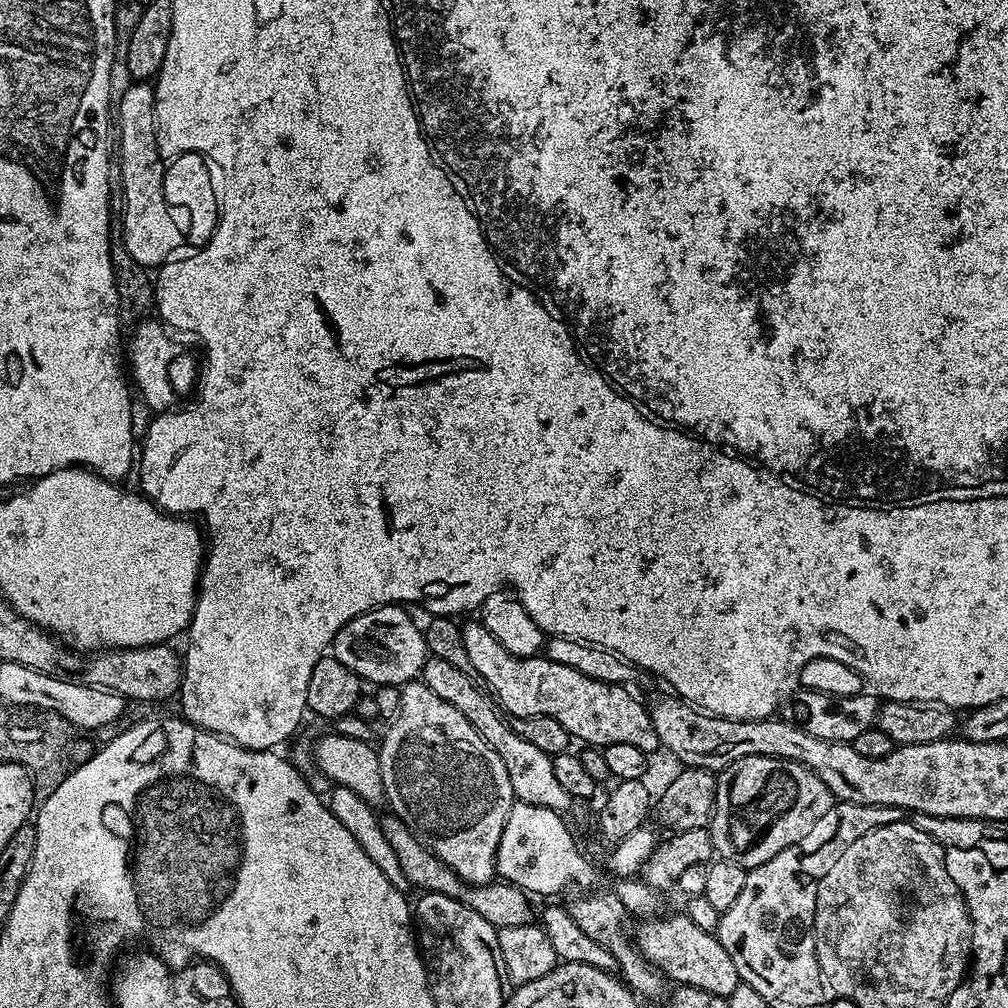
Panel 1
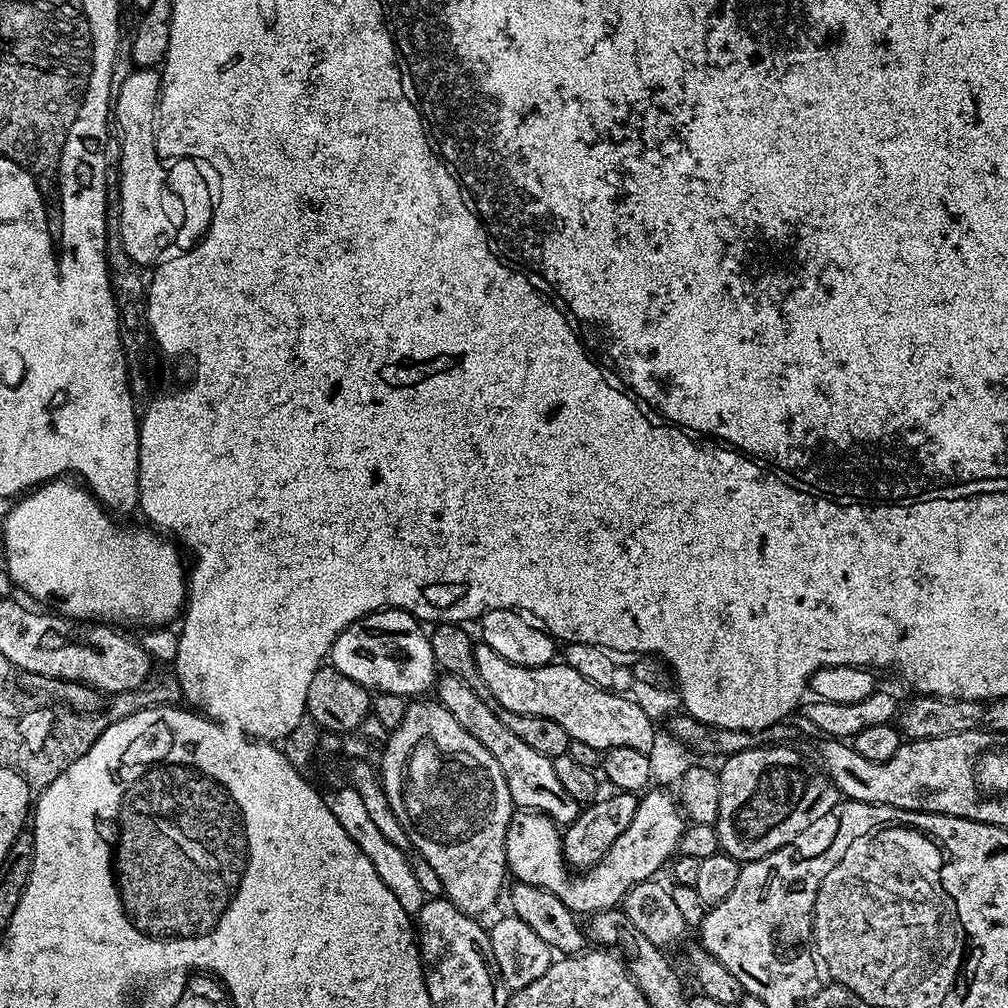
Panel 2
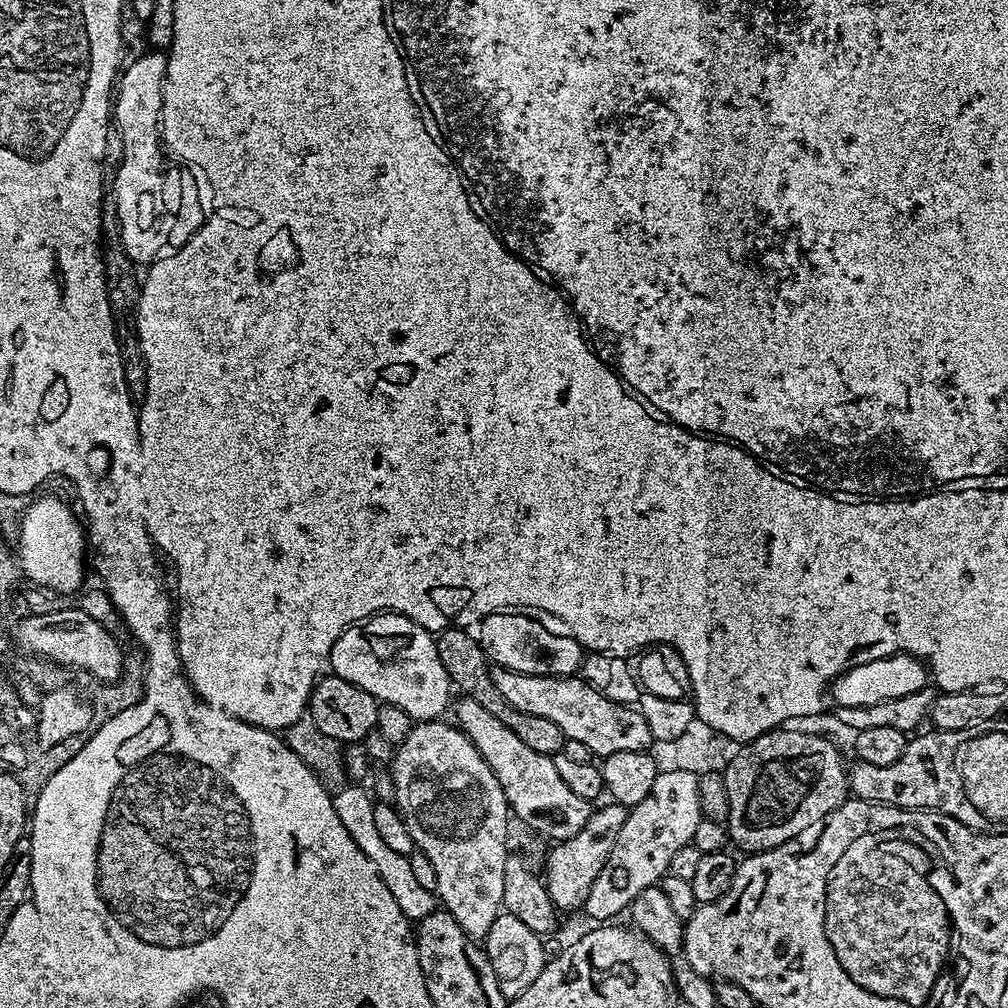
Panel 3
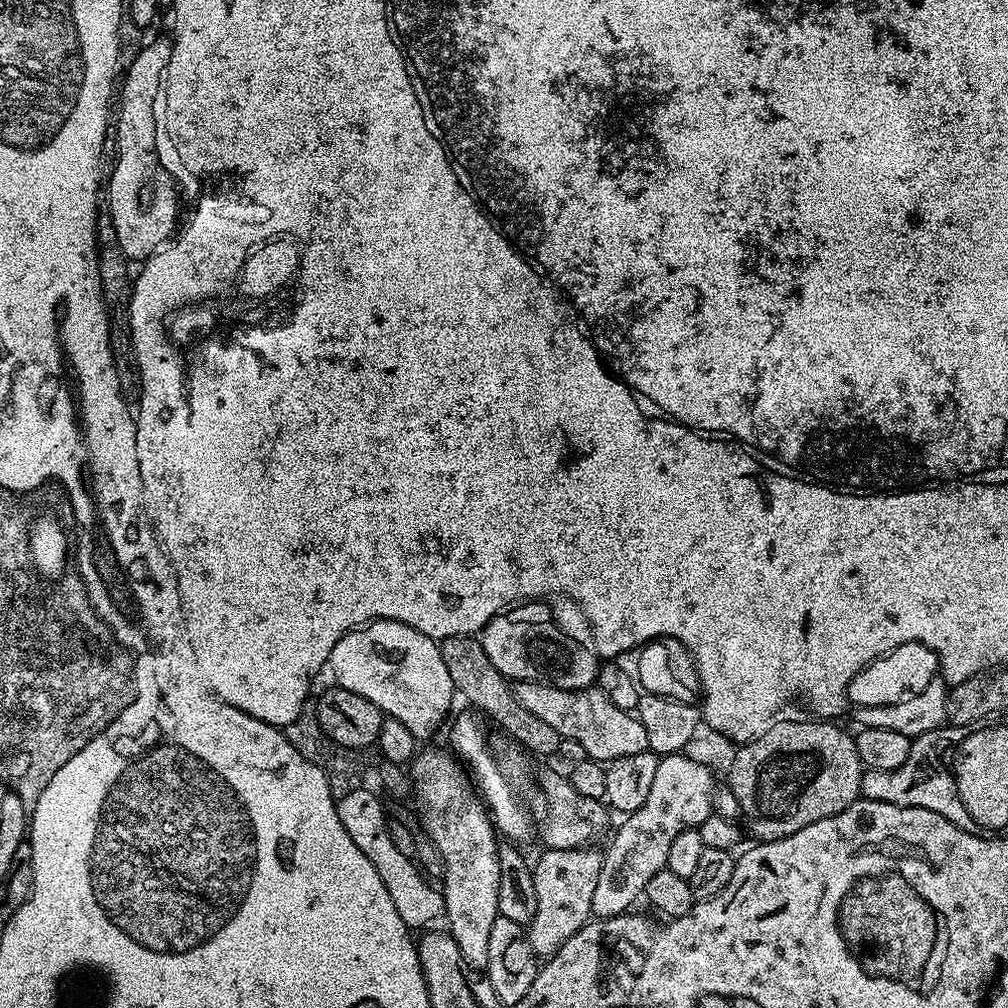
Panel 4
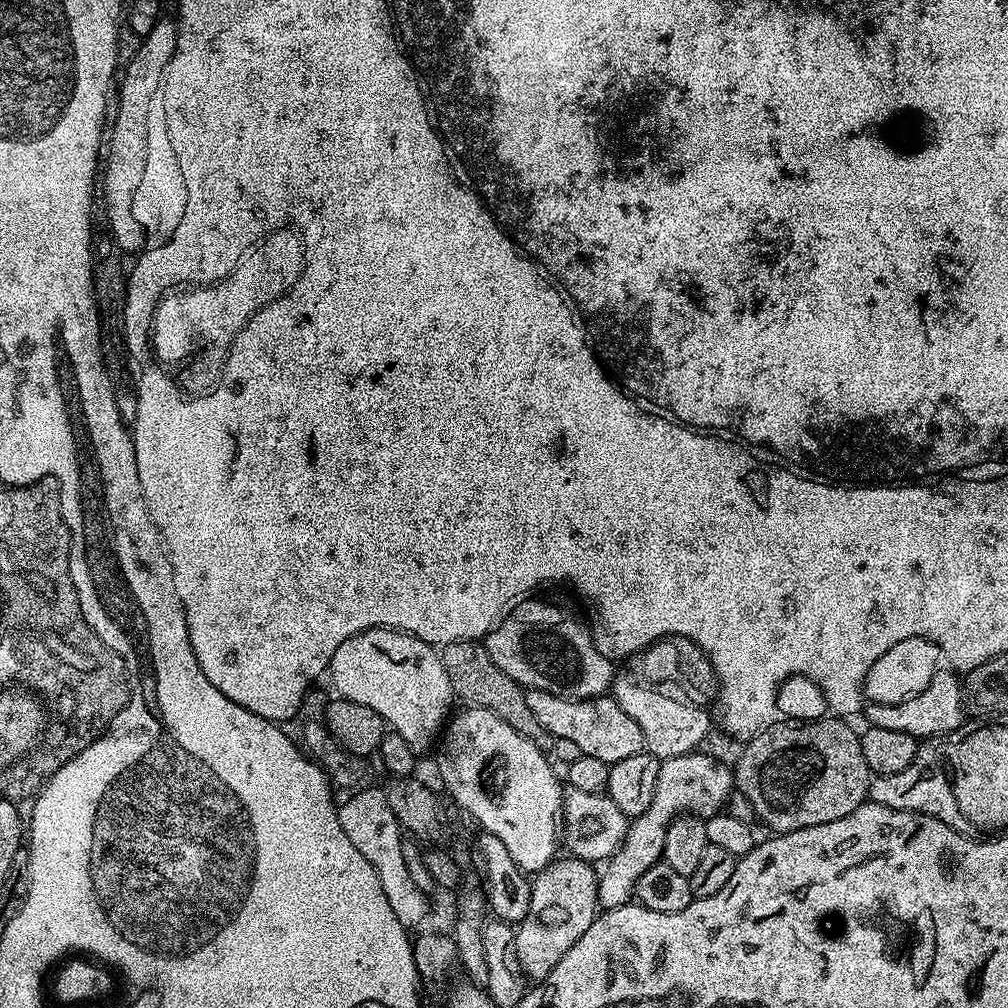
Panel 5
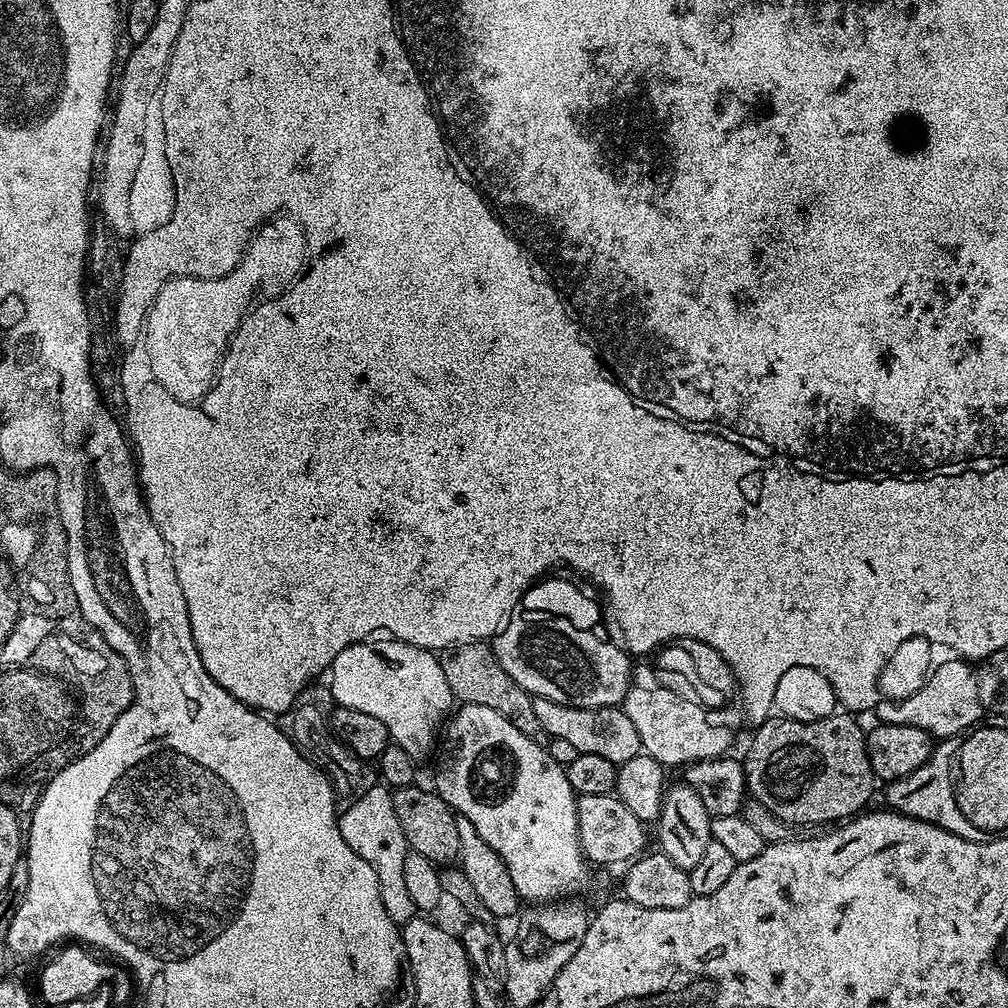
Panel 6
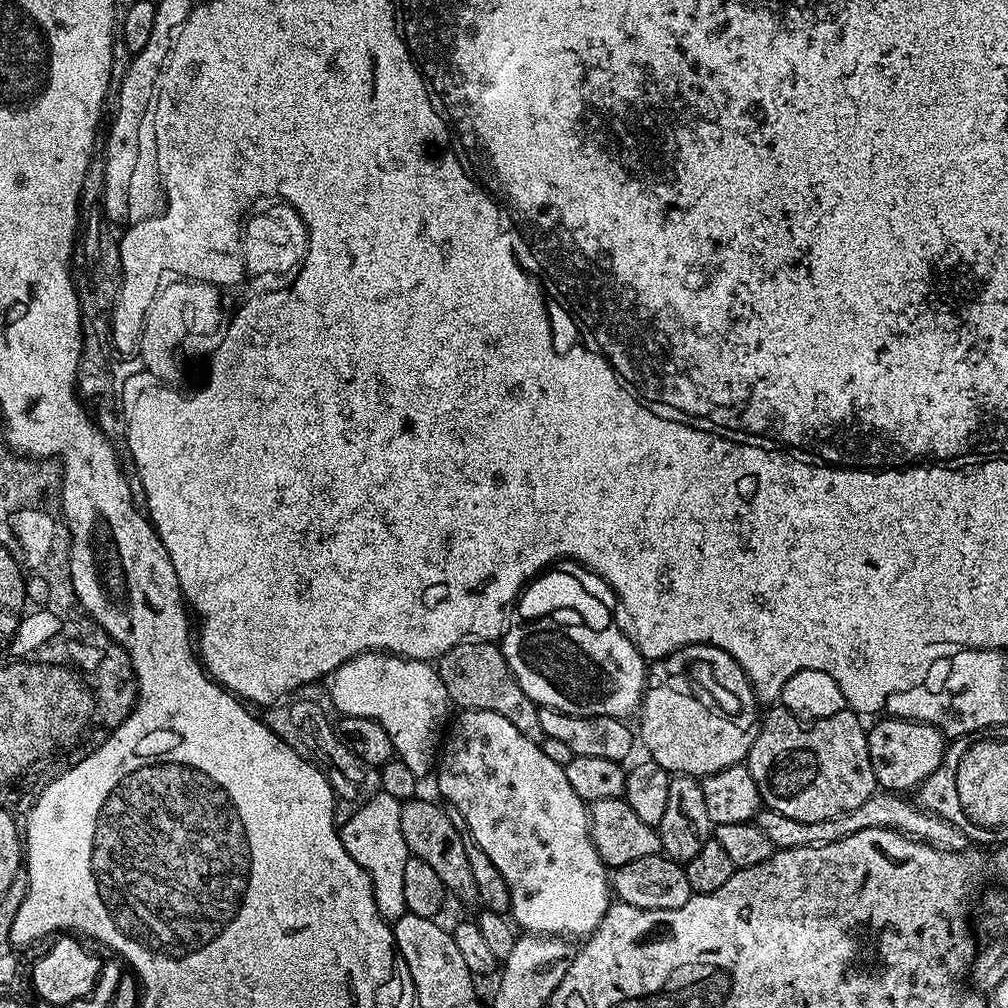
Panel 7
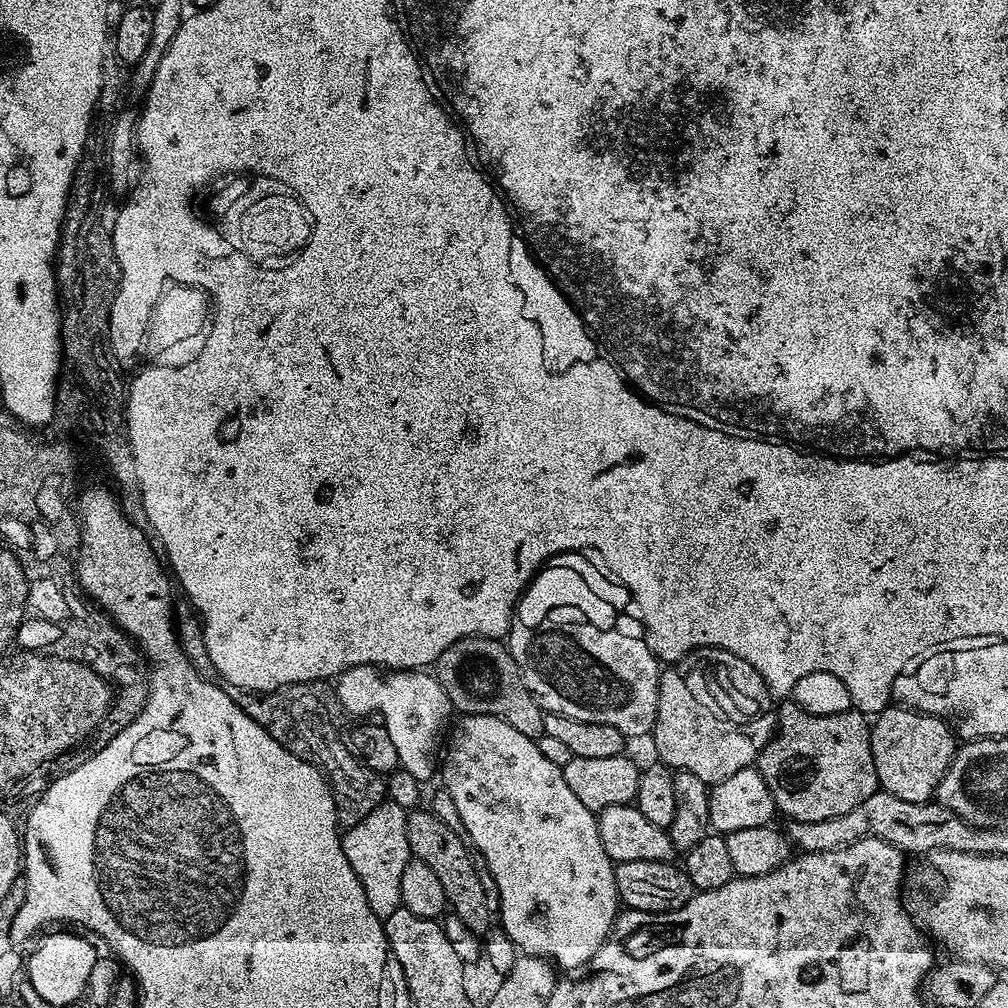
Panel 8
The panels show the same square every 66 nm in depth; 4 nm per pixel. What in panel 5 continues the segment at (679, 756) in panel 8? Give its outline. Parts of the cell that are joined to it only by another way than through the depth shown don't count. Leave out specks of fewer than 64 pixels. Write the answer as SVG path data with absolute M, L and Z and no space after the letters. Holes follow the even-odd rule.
M617 679L614 684L614 696L620 701L622 710L626 710L626 714L630 714L634 722L638 722L645 749L659 761L697 751L703 745L700 743L708 736L708 716L704 713L707 711L701 705L675 700L654 687L640 684L635 684L632 680Z

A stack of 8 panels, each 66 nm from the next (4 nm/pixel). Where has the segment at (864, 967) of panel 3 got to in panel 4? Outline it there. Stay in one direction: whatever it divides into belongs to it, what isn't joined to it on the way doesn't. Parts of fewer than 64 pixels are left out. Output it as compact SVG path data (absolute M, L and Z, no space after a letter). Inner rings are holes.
M888 880L888 884L872 884L872 888L860 888L860 896L844 900L839 911L840 933L848 943L854 940L872 940L876 944L876 968L880 972L892 972L892 976L912 976L924 956L928 956L928 944L932 944L932 916L924 912L924 904L916 896L904 892L904 884Z

